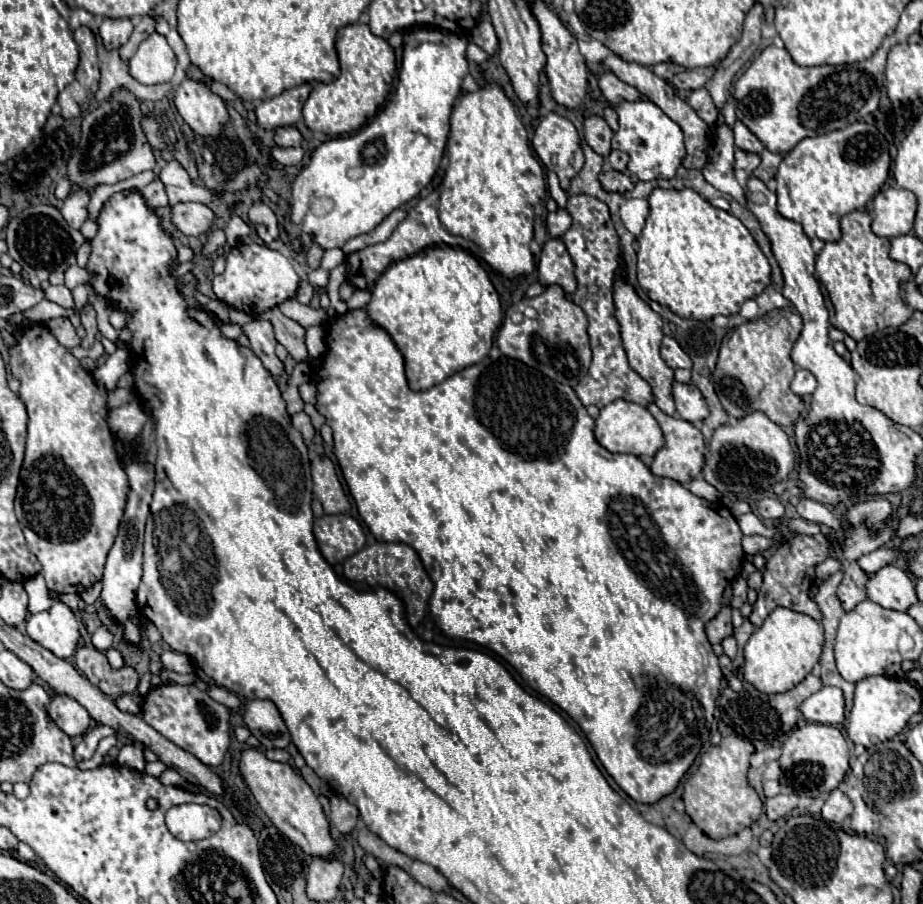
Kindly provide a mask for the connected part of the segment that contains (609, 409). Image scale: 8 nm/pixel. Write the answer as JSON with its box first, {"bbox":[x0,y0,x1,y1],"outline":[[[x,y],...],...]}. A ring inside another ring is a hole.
{"bbox":[595,399,665,455],"outline":[[[617,399],[605,405],[595,419],[595,439],[611,453],[633,453],[633,455],[655,455],[663,445],[665,437],[655,421],[655,417],[647,411],[647,407]]]}

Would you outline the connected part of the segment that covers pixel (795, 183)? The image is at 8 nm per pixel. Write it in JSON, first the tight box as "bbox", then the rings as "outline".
{"bbox":[777,123,889,241],"outline":[[[851,123],[843,129],[803,139],[795,145],[793,151],[789,151],[781,167],[777,169],[777,213],[785,219],[797,221],[803,225],[803,231],[809,239],[821,239],[821,241],[839,241],[841,239],[841,227],[839,221],[843,215],[865,207],[873,195],[881,189],[881,185],[887,181],[889,175],[889,149],[885,137],[877,131],[875,125],[867,123]]]}

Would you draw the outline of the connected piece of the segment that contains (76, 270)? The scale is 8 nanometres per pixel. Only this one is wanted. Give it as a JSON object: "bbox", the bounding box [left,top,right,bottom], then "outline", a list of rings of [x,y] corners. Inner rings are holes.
{"bbox":[65,264,89,289],"outline":[[[71,264],[69,269],[65,271],[65,287],[73,289],[77,285],[85,285],[89,281],[89,273],[83,267],[77,267],[76,264]]]}

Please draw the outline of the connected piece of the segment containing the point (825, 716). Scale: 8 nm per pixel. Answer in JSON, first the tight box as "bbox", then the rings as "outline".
{"bbox":[801,685,845,725],"outline":[[[825,685],[821,691],[813,693],[803,705],[801,713],[805,719],[815,723],[839,725],[845,723],[845,699],[839,687]]]}

